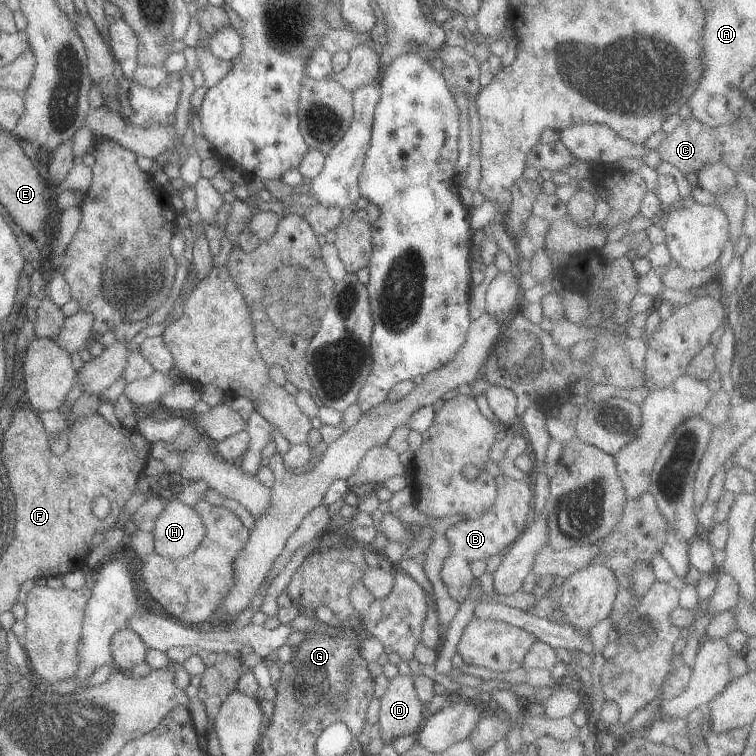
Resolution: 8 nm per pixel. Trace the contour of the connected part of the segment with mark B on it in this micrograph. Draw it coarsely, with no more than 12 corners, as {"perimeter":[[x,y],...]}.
{"perimeter":[[499,474],[493,504],[448,526],[438,575],[459,604],[469,562],[503,553],[525,528],[530,480]]}

